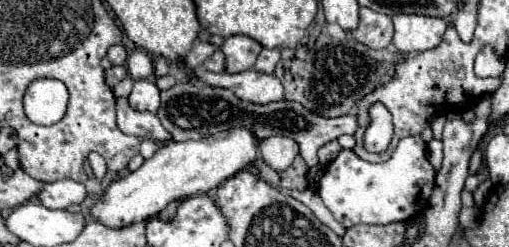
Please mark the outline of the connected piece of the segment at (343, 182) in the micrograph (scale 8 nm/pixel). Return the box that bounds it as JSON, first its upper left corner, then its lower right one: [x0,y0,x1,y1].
[319,136,435,228]

